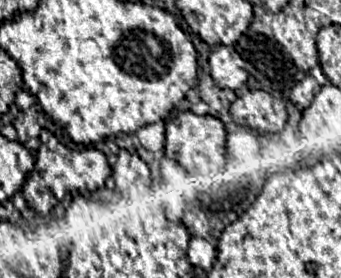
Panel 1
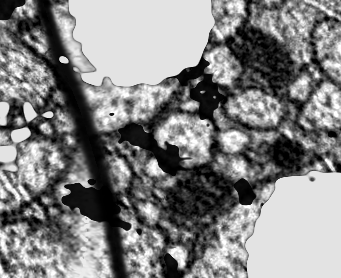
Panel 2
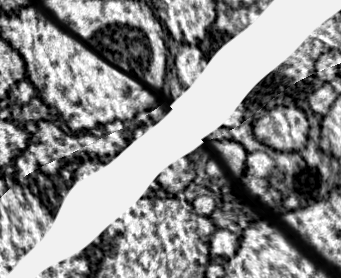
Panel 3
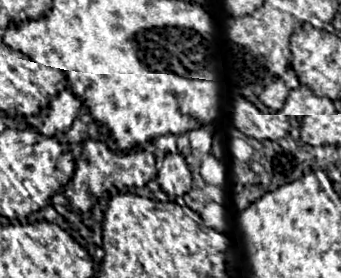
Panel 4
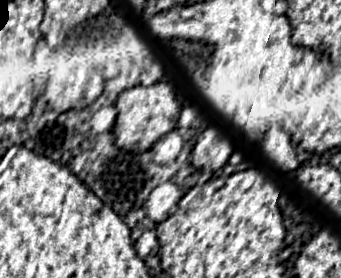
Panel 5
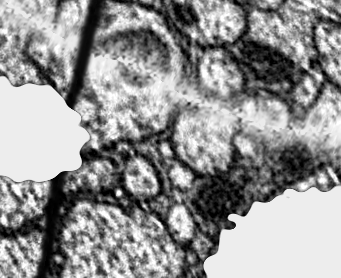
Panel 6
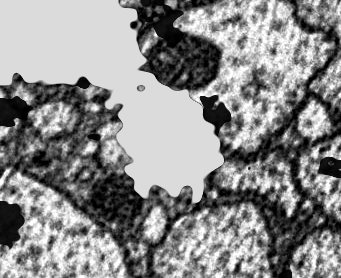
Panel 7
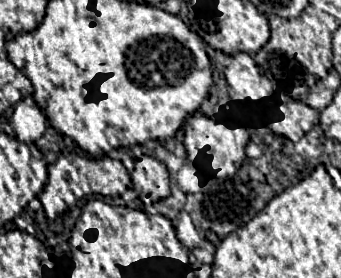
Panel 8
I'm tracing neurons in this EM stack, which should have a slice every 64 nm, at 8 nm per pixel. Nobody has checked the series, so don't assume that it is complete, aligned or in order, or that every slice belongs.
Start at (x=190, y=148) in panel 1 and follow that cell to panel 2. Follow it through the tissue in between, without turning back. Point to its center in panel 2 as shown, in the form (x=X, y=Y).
(x=185, y=142)

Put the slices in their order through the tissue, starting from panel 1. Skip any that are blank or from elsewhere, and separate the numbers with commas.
1, 2, 3, 4, 5, 6, 7, 8

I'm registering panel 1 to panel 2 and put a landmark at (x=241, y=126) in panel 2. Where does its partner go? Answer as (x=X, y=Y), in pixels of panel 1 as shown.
(x=250, y=131)

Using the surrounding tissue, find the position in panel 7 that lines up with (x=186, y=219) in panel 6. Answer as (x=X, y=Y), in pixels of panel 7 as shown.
(x=150, y=217)

